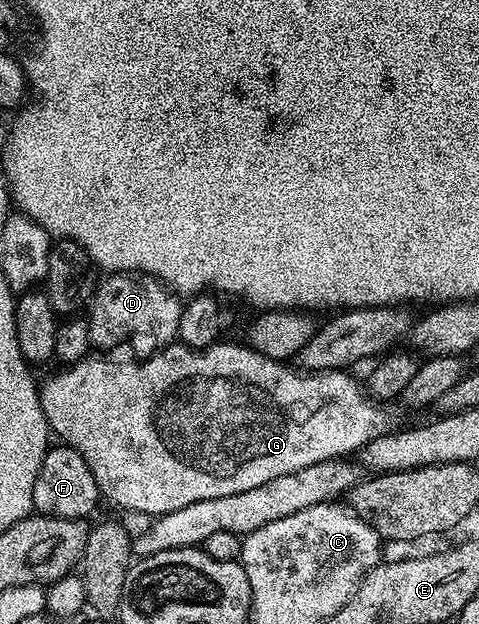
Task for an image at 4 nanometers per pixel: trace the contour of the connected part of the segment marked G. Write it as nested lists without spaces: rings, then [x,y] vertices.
[[[180,342],[166,344],[164,348],[153,353],[152,356],[146,356],[138,359],[138,364],[133,360],[125,360],[120,364],[117,360],[93,360],[94,358],[86,358],[77,364],[68,365],[64,370],[57,370],[53,377],[50,378],[46,384],[40,385],[39,391],[41,393],[41,405],[43,406],[43,414],[49,423],[49,431],[58,441],[67,442],[69,447],[74,448],[83,458],[83,462],[87,462],[87,466],[91,466],[91,474],[95,474],[95,482],[97,488],[100,490],[102,497],[107,501],[110,500],[113,504],[118,504],[121,508],[126,508],[129,512],[142,512],[148,518],[156,518],[163,514],[171,514],[171,510],[183,510],[183,506],[191,506],[191,502],[203,502],[207,498],[227,498],[227,494],[239,494],[243,490],[255,490],[259,486],[263,486],[263,482],[271,482],[271,478],[279,478],[283,474],[291,474],[295,470],[303,470],[303,466],[315,466],[315,462],[323,462],[324,460],[335,460],[338,458],[347,458],[353,454],[360,453],[362,446],[367,442],[371,442],[380,436],[386,436],[389,432],[394,431],[397,416],[392,412],[392,407],[386,406],[384,403],[378,402],[365,391],[360,383],[357,384],[348,375],[345,370],[338,370],[336,372],[303,372],[296,367],[290,366],[288,363],[272,360],[263,354],[259,354],[255,350],[251,350],[244,343],[225,344],[226,342],[218,342],[212,344],[211,347],[204,350],[196,348],[189,348],[187,345]]]

